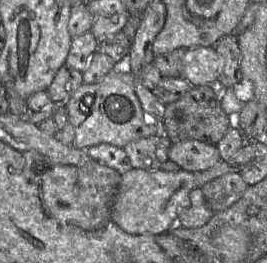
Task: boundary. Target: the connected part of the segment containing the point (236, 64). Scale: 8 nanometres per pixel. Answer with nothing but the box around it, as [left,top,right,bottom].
[213,34,242,88]

